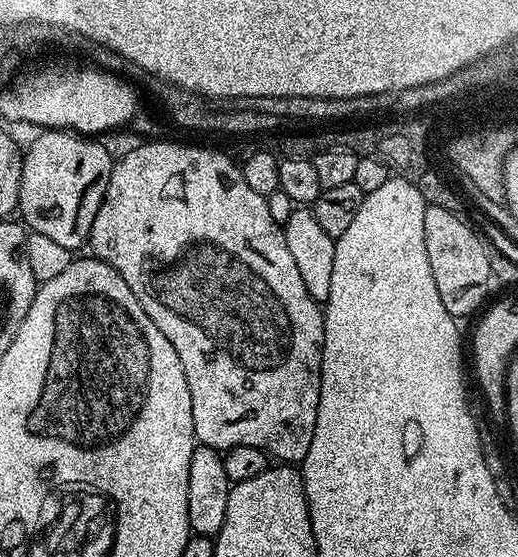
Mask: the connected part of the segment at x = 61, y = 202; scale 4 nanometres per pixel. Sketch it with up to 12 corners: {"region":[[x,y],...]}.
{"region":[[45,129],[23,151],[20,222],[88,244],[114,156]]}

